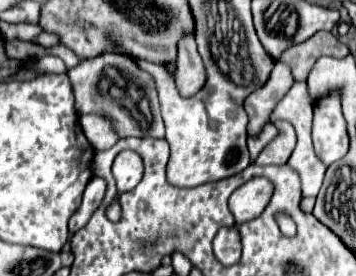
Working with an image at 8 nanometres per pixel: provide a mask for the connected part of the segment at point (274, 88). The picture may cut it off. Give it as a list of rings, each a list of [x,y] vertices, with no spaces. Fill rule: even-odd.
[[[277,61],[265,87],[257,89],[255,93],[251,93],[245,99],[245,111],[247,111],[249,119],[253,121],[253,133],[249,133],[249,137],[257,137],[261,133],[261,129],[269,123],[273,109],[285,97],[285,93],[293,87],[293,83],[295,83],[295,79],[293,79],[289,65]]]

